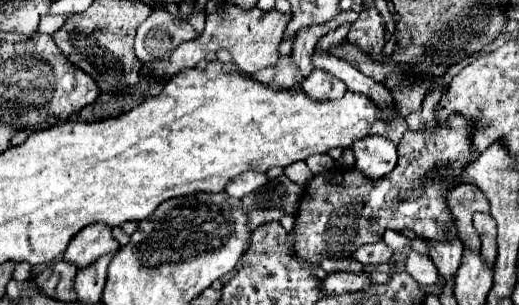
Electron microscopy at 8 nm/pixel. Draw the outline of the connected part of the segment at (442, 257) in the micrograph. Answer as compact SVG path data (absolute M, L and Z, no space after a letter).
M451 235L451 239L447 241L427 241L427 251L437 271L445 277L445 281L453 279L463 255L463 243L459 241L459 237Z

